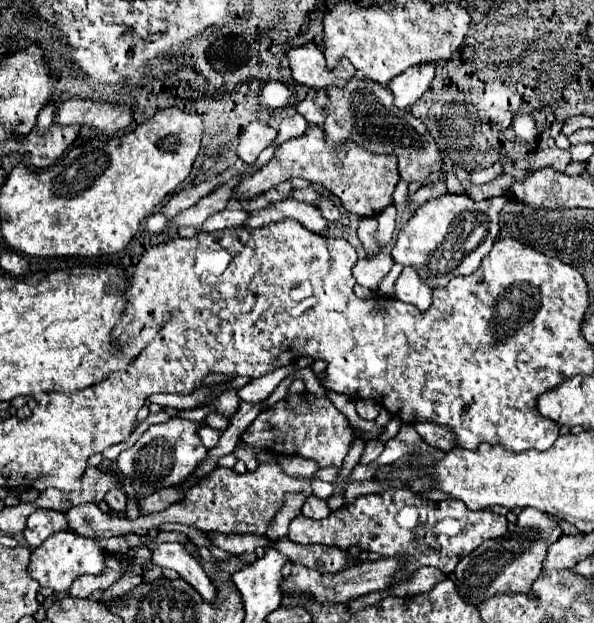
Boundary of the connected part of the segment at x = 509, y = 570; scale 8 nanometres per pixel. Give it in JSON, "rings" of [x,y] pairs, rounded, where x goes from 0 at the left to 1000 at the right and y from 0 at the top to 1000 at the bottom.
{"rings":[[[897,814],[880,817],[870,830],[870,849],[864,856],[813,872],[803,878],[803,884],[796,884],[796,891],[790,891],[790,897],[776,897],[776,904],[766,910],[763,923],[773,955],[803,974],[816,961],[840,952],[857,955],[891,949],[897,933],[911,923],[911,900],[918,897],[924,875],[934,872],[938,862],[944,862],[944,849],[931,833]]]}

